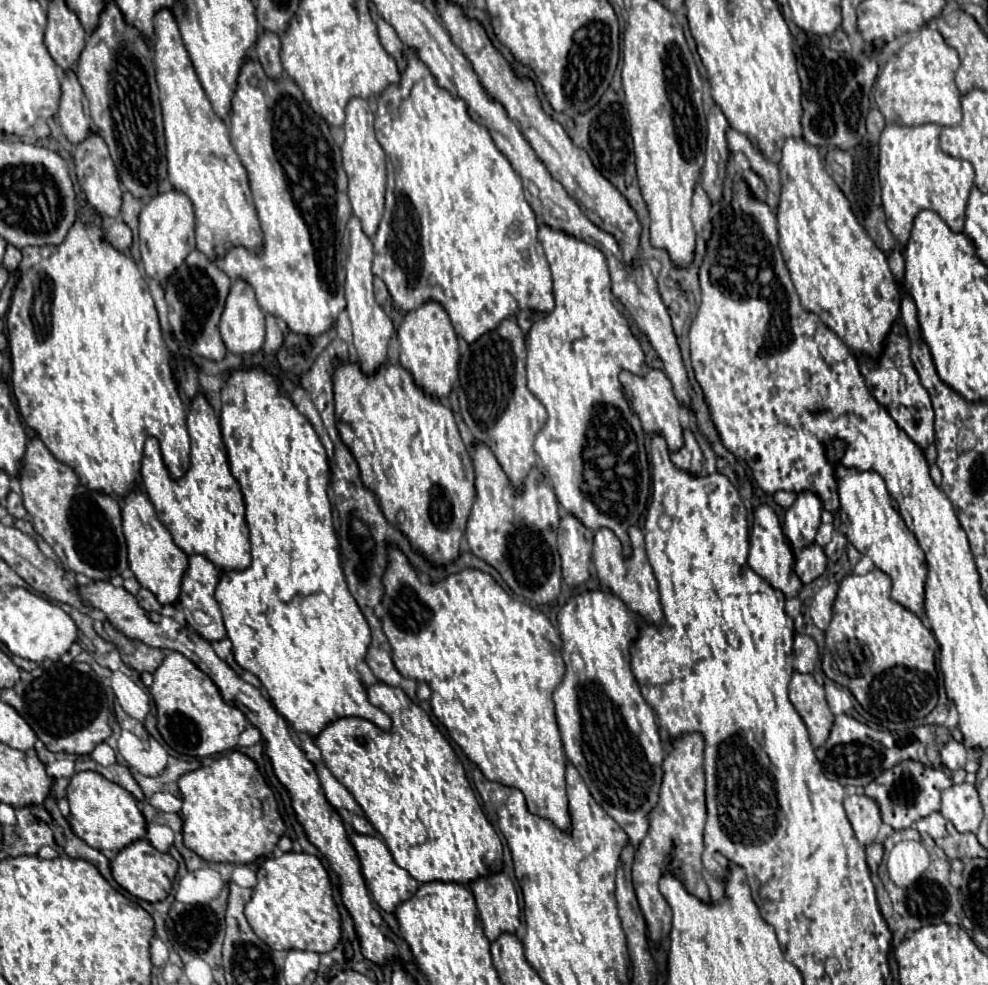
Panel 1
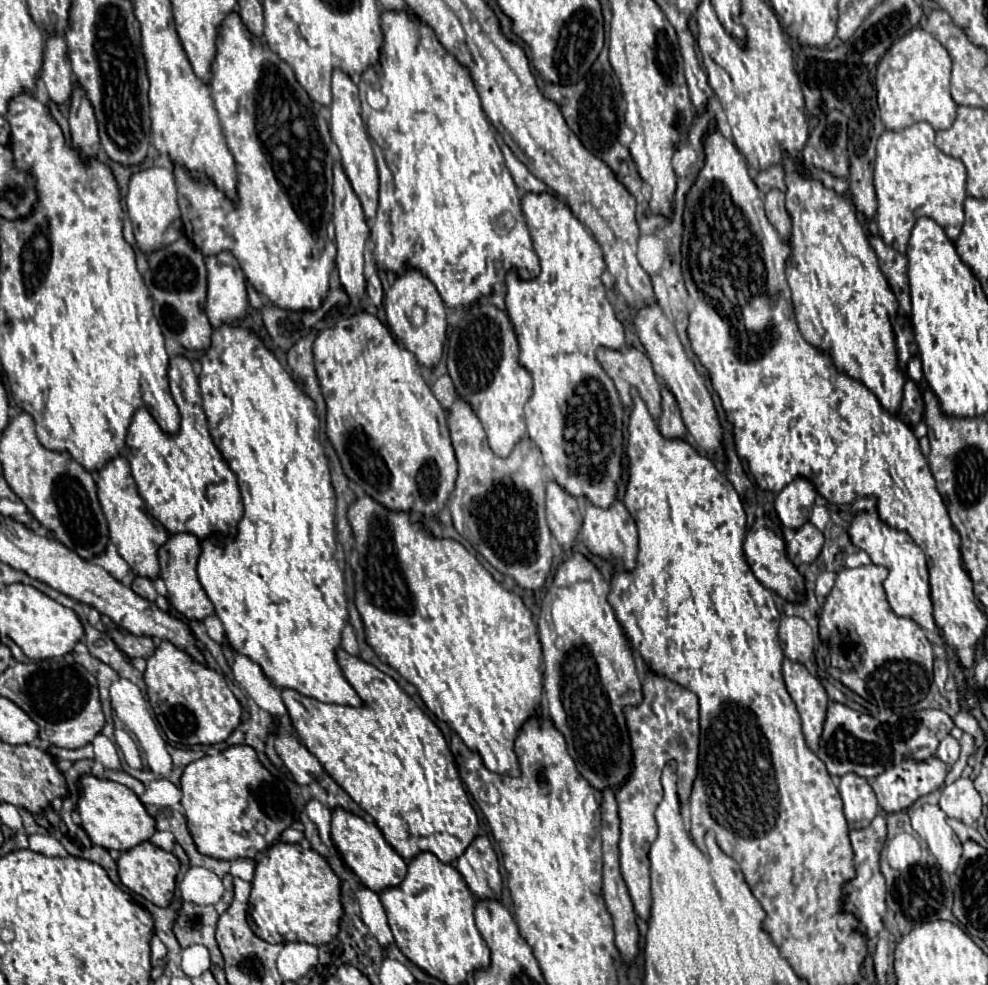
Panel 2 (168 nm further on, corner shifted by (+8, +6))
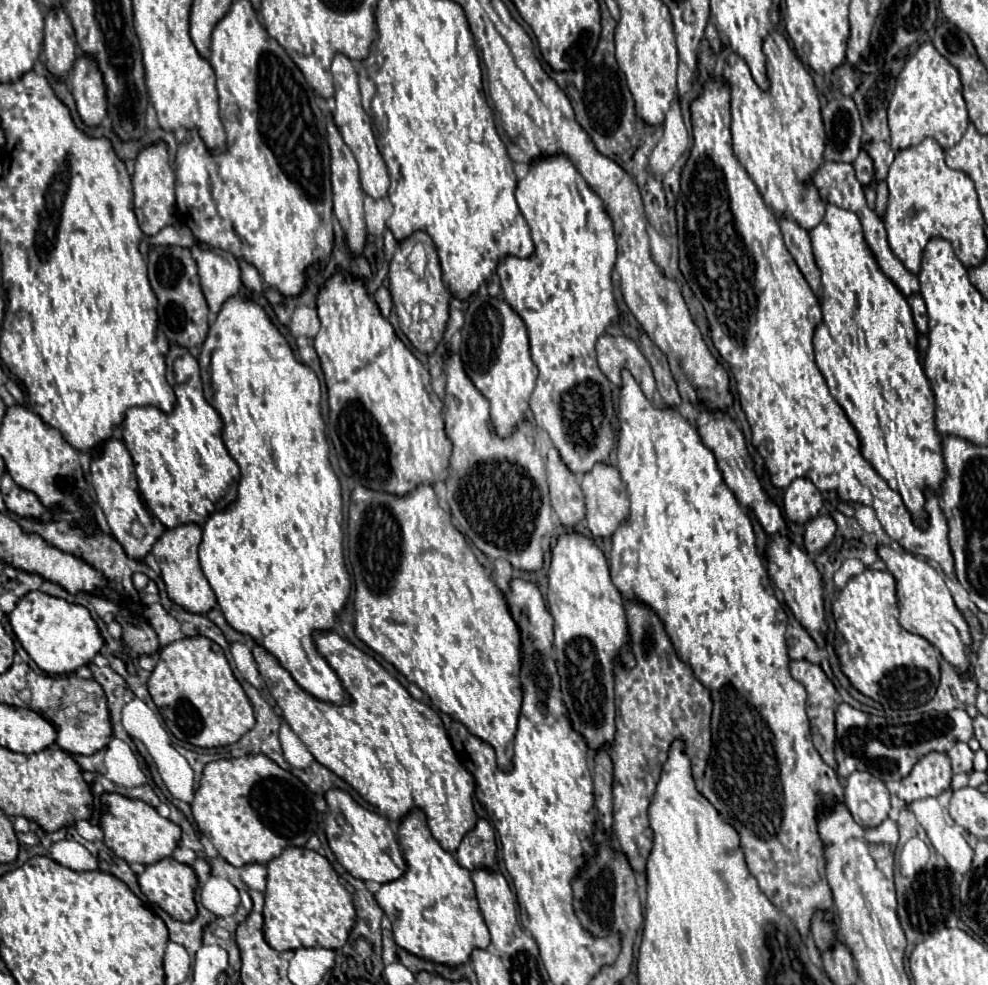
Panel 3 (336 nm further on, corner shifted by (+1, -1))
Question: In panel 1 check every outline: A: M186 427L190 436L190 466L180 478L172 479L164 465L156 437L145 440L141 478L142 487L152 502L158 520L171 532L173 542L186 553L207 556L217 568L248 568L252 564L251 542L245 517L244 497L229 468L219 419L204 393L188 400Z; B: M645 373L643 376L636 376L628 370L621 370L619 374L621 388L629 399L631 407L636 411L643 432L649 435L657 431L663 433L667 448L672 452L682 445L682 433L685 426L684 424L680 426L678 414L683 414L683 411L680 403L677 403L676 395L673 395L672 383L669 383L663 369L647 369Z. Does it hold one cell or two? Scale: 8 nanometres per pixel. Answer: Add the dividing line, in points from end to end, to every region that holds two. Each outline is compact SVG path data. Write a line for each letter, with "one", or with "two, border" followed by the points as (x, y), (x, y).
A: one
B: one

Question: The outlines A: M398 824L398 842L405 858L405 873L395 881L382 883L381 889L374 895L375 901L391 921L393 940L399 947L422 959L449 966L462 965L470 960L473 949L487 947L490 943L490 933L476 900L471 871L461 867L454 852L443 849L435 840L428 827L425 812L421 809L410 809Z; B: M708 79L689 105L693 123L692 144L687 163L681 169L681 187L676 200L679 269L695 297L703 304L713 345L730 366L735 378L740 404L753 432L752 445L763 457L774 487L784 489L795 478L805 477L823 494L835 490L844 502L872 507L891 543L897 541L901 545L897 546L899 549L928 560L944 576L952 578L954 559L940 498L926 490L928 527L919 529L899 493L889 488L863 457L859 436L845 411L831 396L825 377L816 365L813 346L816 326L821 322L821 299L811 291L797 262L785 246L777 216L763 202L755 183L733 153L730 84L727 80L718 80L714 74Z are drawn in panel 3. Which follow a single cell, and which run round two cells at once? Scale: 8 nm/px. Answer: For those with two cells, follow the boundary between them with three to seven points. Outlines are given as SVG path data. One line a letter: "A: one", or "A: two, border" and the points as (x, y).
A: one
B: one

